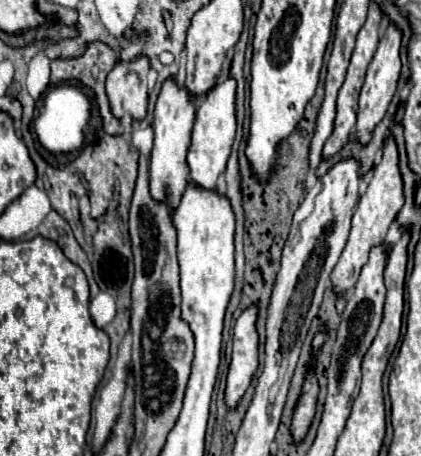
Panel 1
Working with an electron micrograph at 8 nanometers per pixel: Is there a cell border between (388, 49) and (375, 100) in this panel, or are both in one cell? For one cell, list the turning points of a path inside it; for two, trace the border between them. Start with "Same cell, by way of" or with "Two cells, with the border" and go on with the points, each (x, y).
Same cell, by way of (376, 95)

